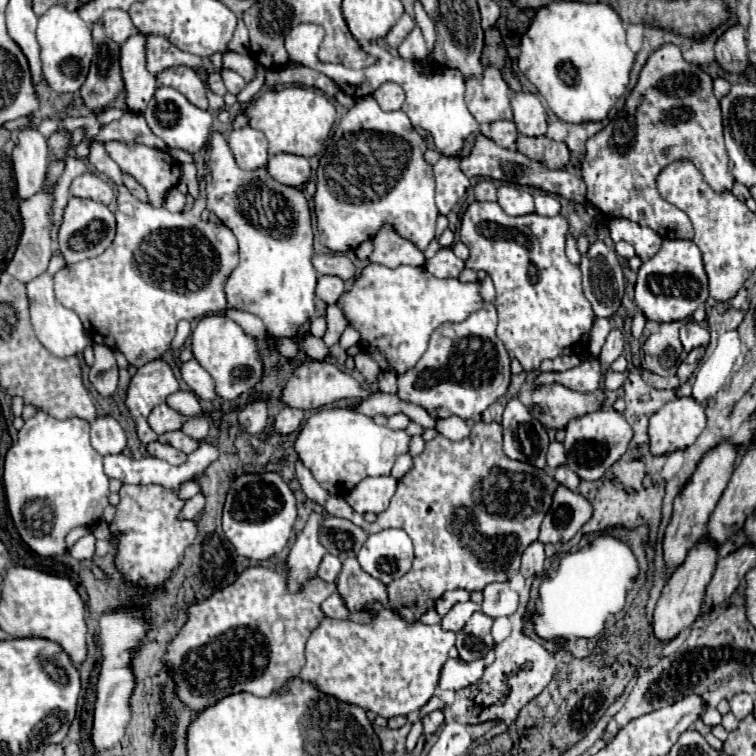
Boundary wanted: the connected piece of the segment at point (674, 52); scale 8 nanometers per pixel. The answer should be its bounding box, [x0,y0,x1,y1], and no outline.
[582,44,734,240]

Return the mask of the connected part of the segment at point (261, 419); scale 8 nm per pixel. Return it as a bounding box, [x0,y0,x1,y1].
[238,400,268,434]

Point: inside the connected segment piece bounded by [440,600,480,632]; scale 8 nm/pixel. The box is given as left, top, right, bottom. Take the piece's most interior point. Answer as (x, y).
(455, 619)

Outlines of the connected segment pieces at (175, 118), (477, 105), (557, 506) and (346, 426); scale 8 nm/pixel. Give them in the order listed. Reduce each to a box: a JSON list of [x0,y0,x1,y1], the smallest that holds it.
[[144,86,214,154],[466,68,512,126],[540,486,592,544],[296,408,410,496]]

